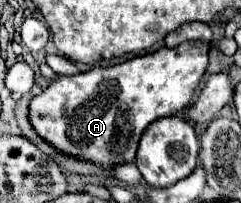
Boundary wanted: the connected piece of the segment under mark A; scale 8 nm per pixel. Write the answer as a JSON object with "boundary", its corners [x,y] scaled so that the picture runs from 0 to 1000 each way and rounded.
{"boundary":[[[759,207],[734,236],[668,236],[635,266],[568,276],[477,325],[386,325],[361,355],[303,374],[237,374],[195,443],[137,473],[120,502],[120,601],[162,680],[212,709],[237,749],[361,788],[419,818],[444,847],[560,788],[577,680],[593,640],[676,571],[751,571],[759,522],[784,522],[801,453],[851,365],[867,236],[834,207]]]}

